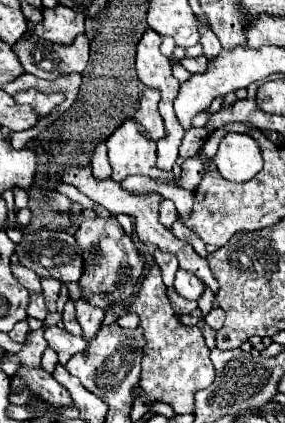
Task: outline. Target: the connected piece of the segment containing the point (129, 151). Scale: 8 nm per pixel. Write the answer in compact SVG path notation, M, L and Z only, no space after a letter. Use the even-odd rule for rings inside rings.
M127 119L107 139L107 155L113 169L111 177L115 181L123 181L129 175L149 175L159 179L171 177L171 173L165 173L157 167L155 143L139 129L141 127L135 119Z

